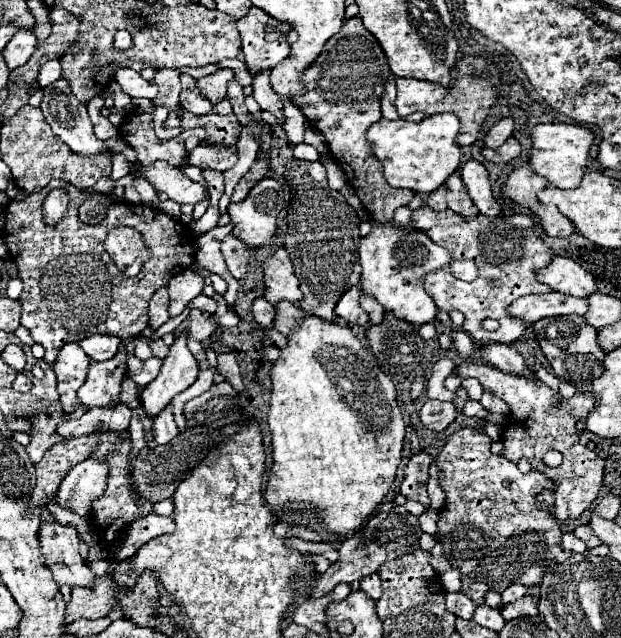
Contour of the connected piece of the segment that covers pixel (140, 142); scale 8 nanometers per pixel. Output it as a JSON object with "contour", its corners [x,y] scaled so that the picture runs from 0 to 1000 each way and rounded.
{"contour":[[[208,174],[201,177],[201,190],[195,196],[195,215],[208,224],[221,240],[221,252],[227,259],[240,259],[246,252],[272,252],[275,259],[298,255],[298,218],[316,213],[324,221],[330,218],[330,202],[314,201],[293,205],[283,216],[259,221],[246,205],[246,187],[240,177]]]}

